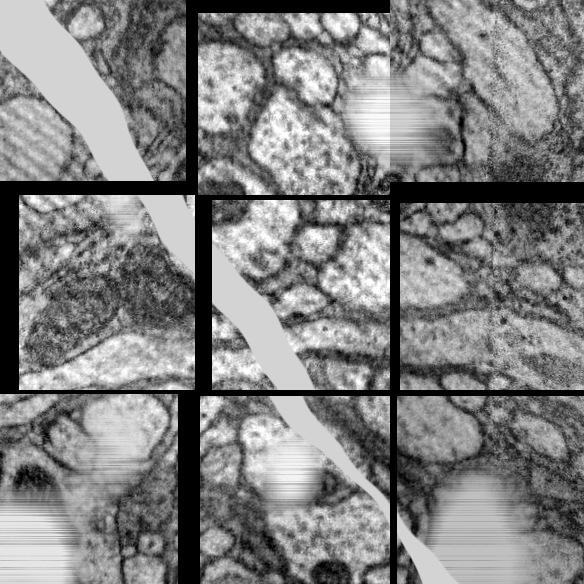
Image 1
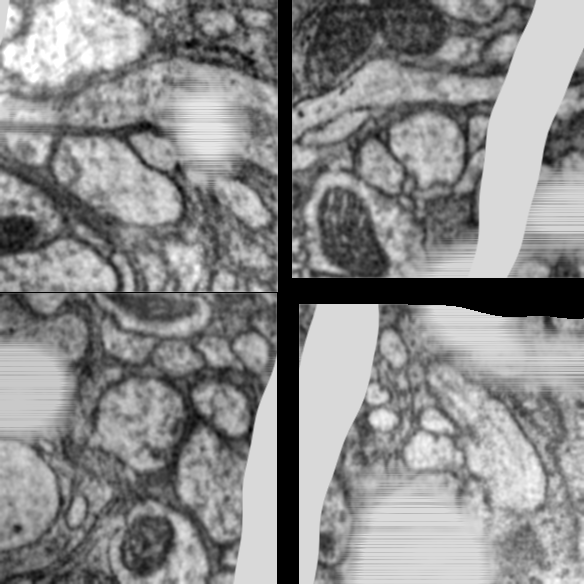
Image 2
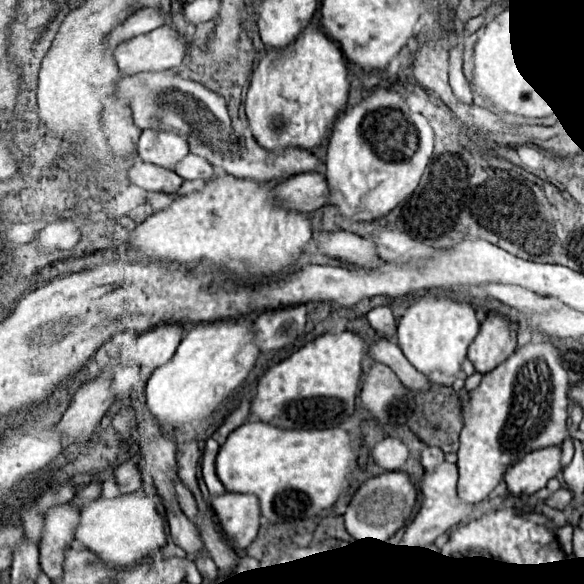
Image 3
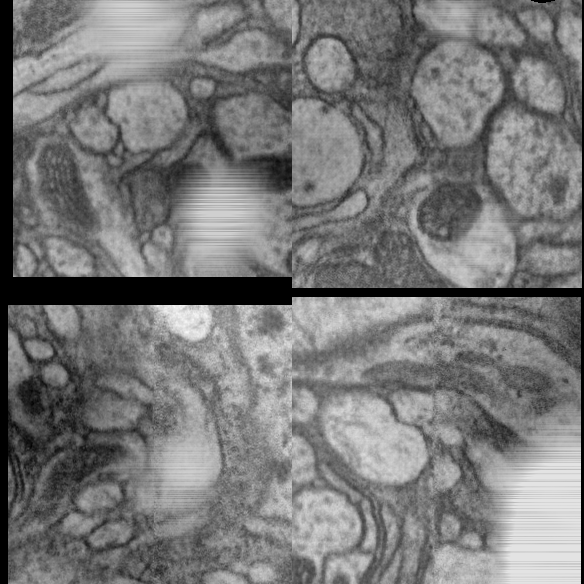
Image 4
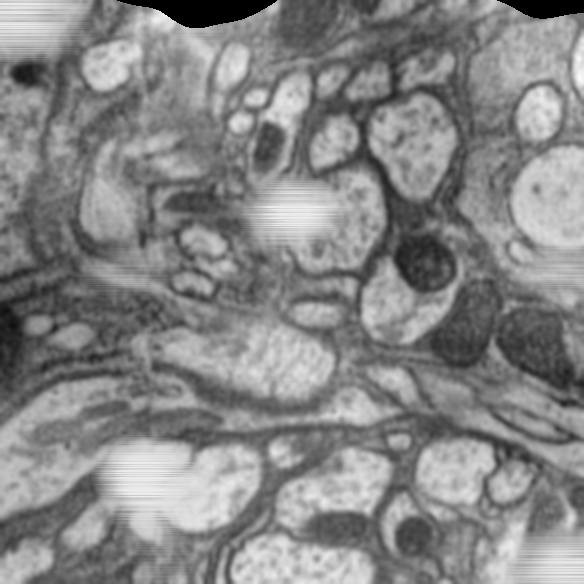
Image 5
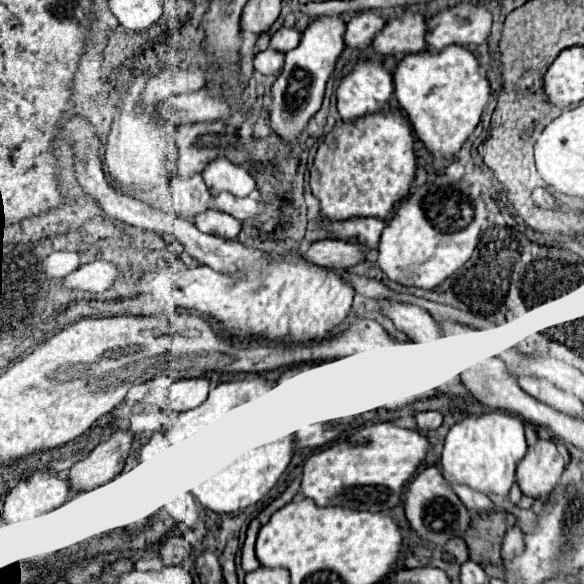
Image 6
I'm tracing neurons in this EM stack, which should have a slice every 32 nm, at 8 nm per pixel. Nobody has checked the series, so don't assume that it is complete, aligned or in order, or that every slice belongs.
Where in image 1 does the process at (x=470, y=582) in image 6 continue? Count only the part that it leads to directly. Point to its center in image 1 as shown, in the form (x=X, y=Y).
(x=151, y=544)

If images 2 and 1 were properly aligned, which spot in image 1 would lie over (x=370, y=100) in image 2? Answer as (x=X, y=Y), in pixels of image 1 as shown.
(x=105, y=376)

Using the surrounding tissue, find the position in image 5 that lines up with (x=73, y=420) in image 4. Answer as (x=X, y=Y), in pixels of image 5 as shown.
(x=225, y=166)

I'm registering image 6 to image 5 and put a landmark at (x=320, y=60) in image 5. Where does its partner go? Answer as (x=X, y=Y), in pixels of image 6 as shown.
(x=353, y=5)

